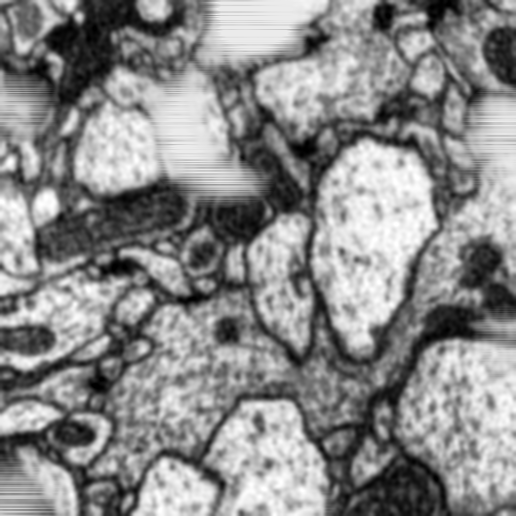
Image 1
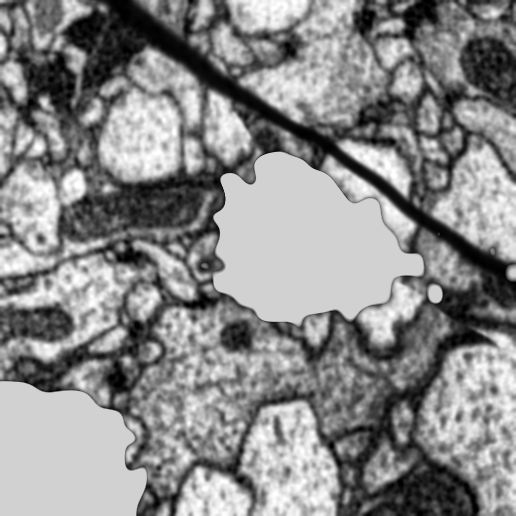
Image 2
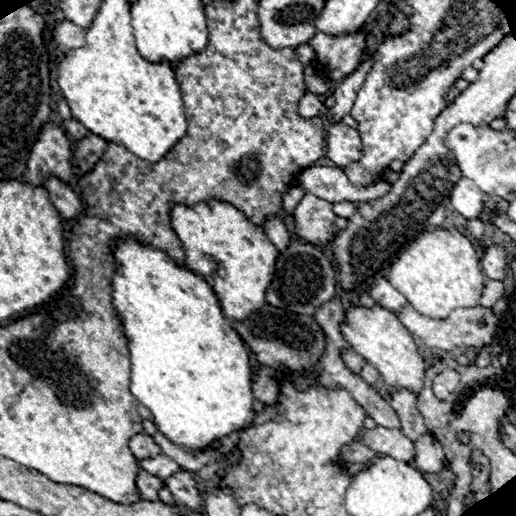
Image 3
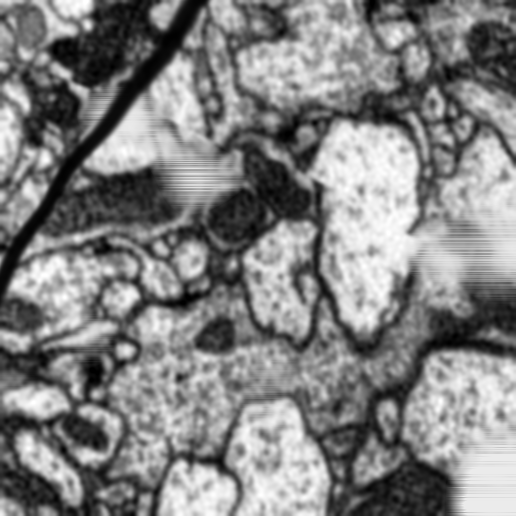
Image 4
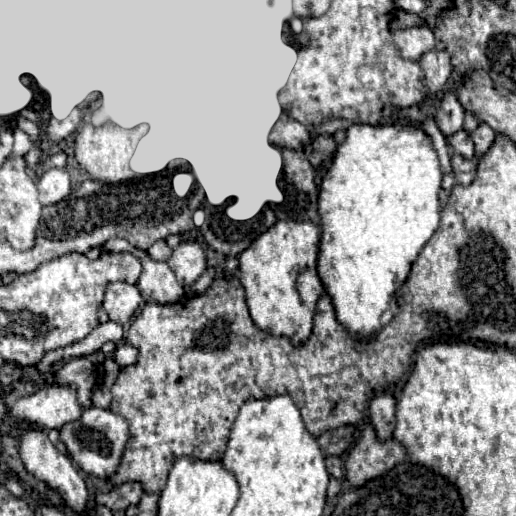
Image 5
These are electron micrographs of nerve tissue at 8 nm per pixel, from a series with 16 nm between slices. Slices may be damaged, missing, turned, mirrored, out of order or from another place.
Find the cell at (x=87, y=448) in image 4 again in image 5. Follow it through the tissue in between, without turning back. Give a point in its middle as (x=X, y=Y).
(x=96, y=443)

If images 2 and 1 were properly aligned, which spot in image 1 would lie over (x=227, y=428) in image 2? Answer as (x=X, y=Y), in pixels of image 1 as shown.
(x=201, y=417)

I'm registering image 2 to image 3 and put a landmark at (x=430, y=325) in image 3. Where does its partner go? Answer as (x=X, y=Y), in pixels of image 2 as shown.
(x=182, y=93)

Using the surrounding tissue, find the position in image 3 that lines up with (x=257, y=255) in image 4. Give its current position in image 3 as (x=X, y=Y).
(x=261, y=259)

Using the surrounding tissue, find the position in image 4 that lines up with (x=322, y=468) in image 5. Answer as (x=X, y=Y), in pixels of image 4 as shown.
(x=327, y=469)

